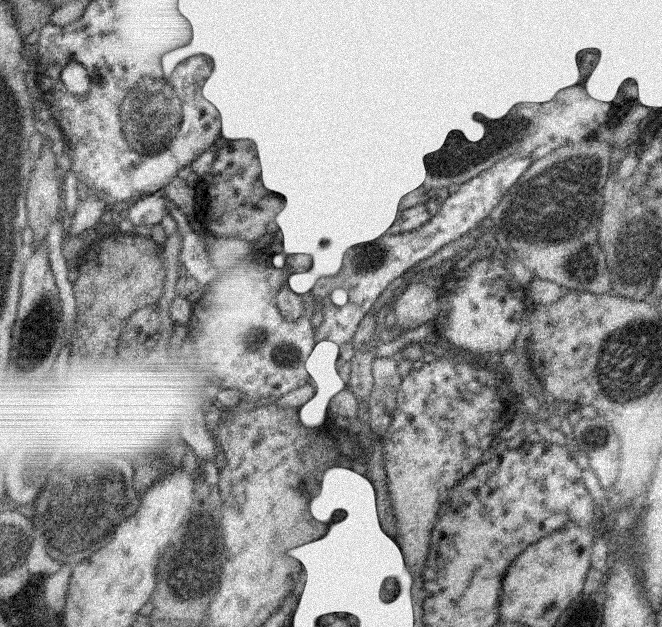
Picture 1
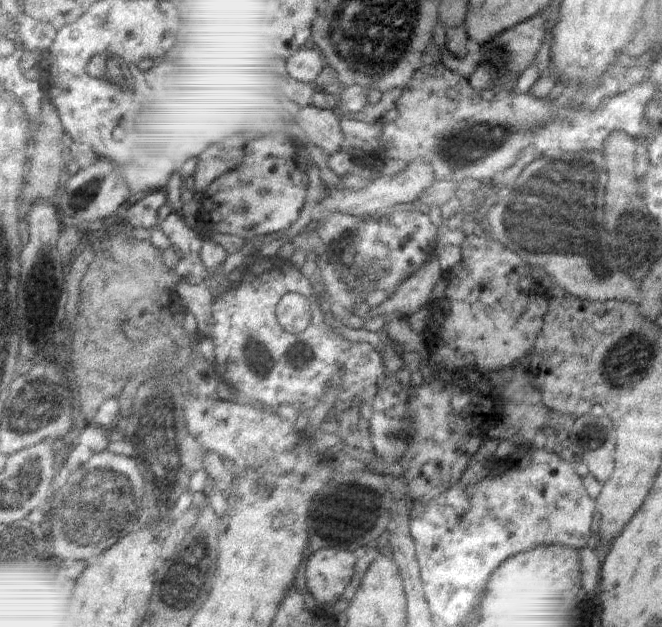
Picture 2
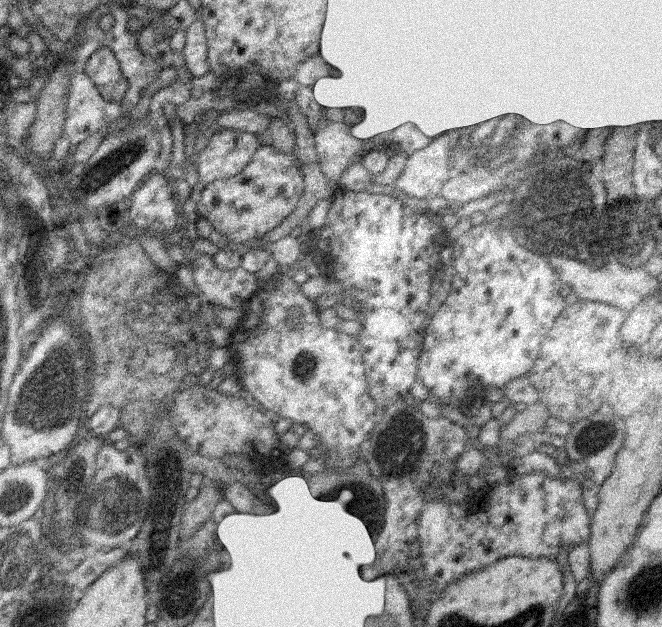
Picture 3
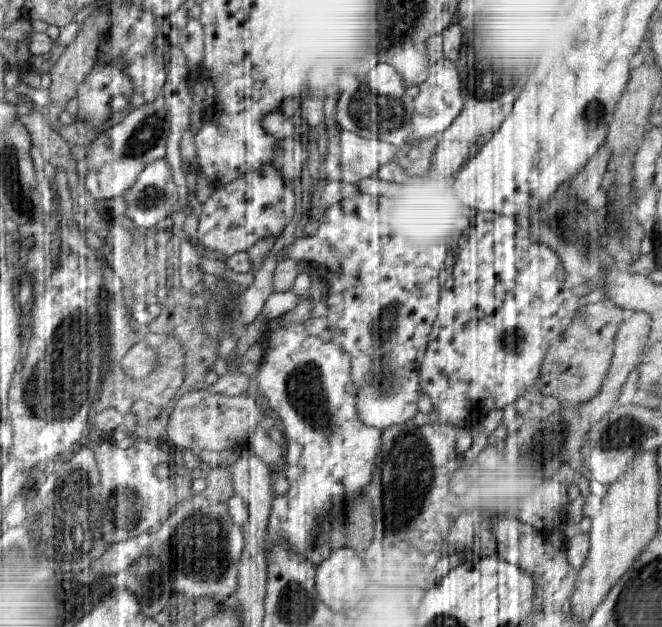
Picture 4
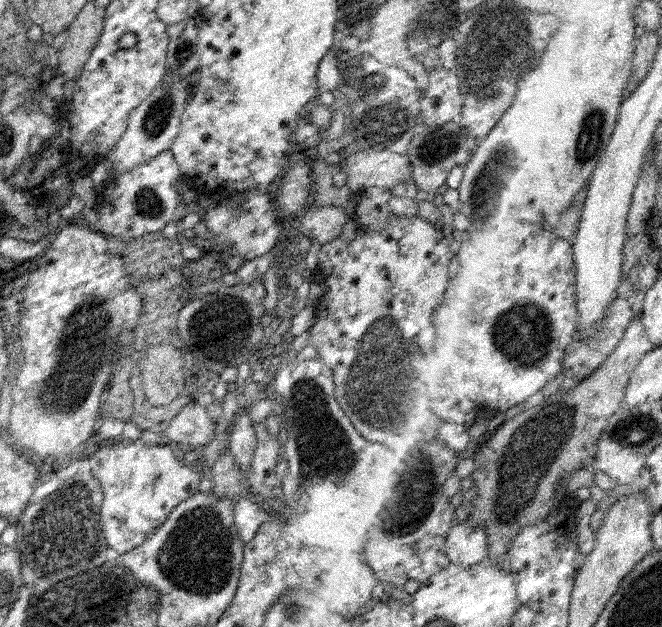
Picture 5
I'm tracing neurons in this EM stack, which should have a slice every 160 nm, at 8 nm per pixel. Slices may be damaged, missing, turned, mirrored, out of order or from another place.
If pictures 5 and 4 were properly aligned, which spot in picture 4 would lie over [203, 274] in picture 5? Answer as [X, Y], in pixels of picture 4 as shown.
[206, 267]

